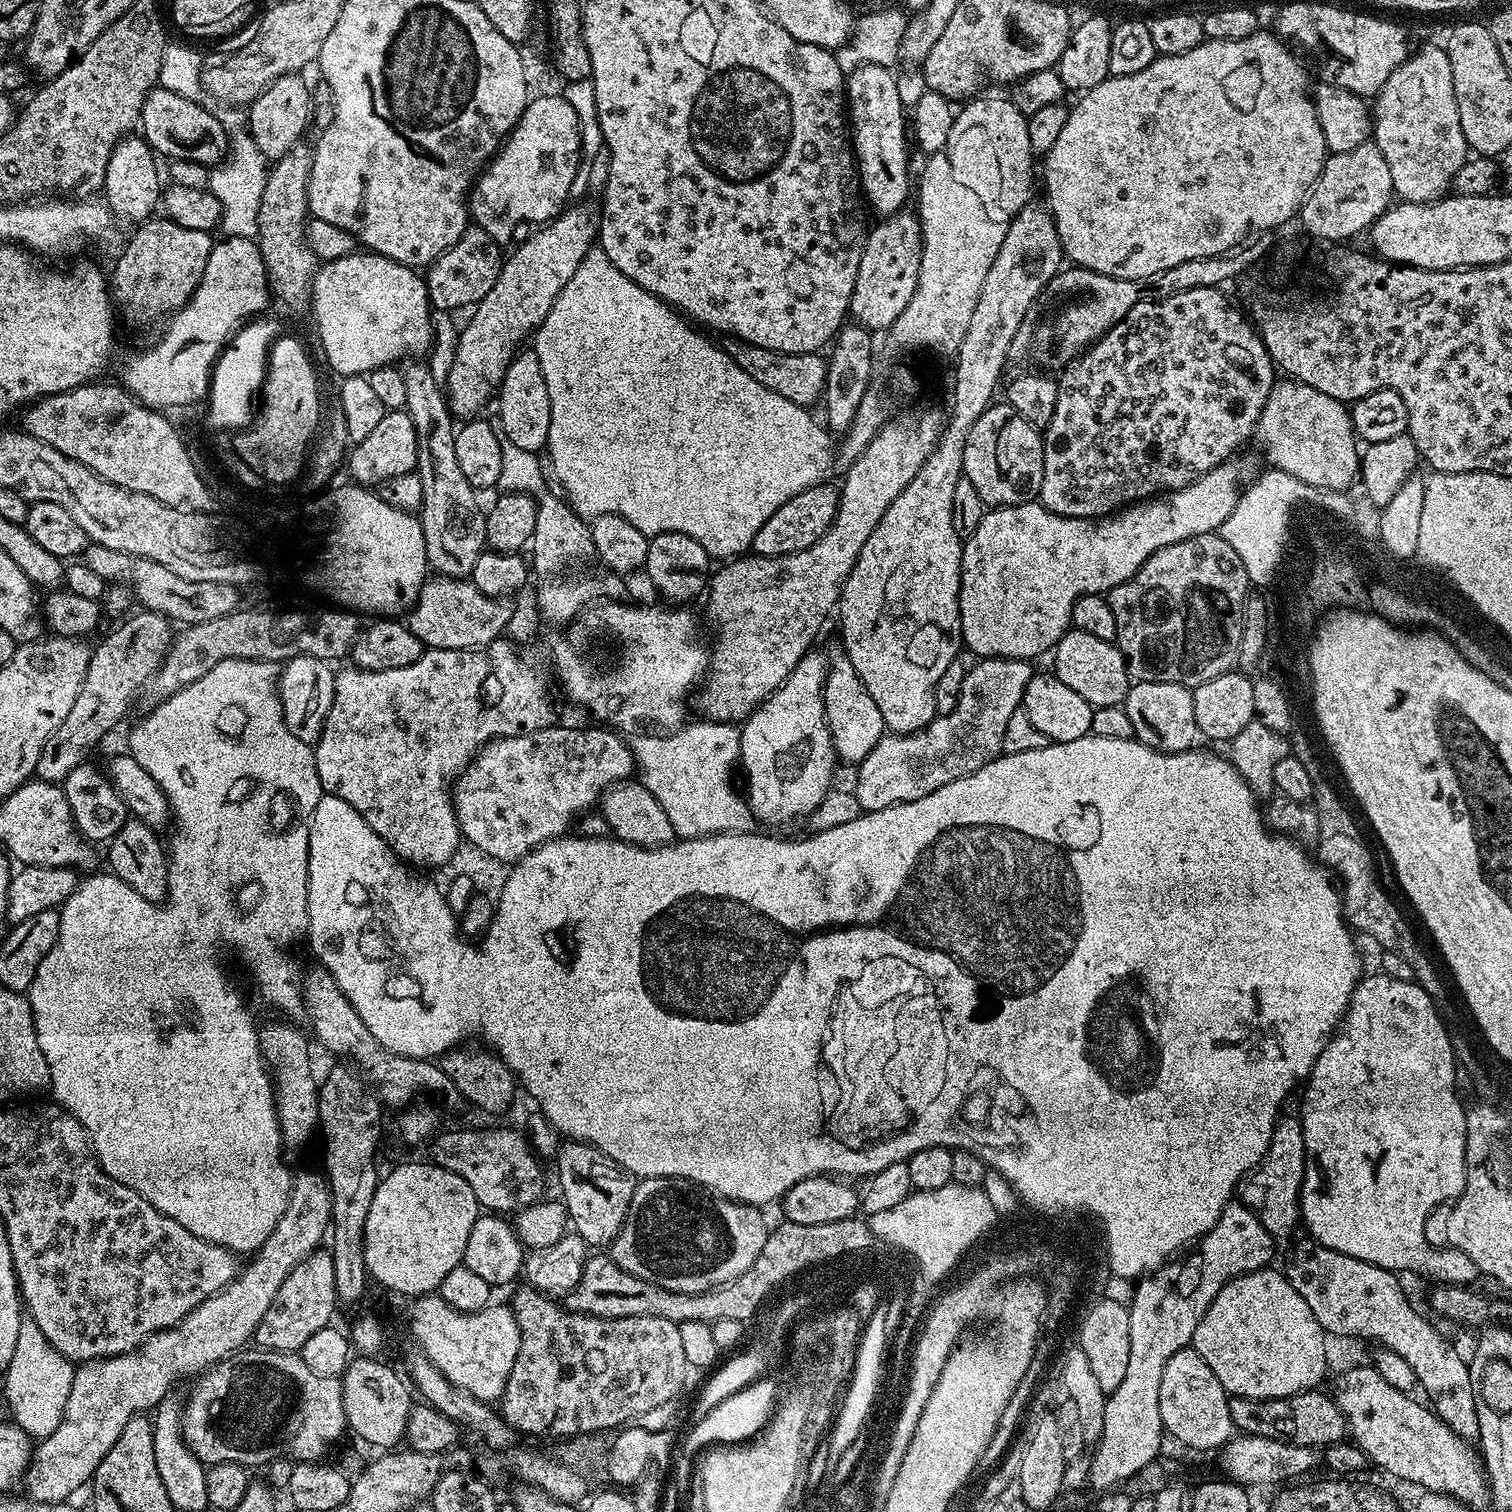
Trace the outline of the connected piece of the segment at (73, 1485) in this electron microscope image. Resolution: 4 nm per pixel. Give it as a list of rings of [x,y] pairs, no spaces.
[[[298,1170],[295,1173],[286,1210],[282,1212],[270,1237],[256,1250],[252,1258],[254,1260],[250,1261],[245,1269],[243,1267],[227,1287],[212,1295],[206,1302],[200,1303],[182,1322],[166,1331],[156,1332],[133,1352],[111,1356],[105,1360],[90,1360],[76,1368],[74,1386],[70,1386],[70,1398],[66,1400],[66,1410],[60,1419],[60,1425],[56,1427],[54,1434],[43,1437],[35,1445],[32,1453],[32,1462],[26,1473],[27,1499],[38,1504],[58,1504],[67,1501],[71,1497],[68,1496],[71,1492],[78,1491],[83,1484],[85,1487],[91,1481],[102,1458],[110,1454],[110,1446],[118,1442],[118,1434],[122,1434],[130,1418],[155,1409],[156,1405],[163,1402],[165,1396],[173,1391],[172,1383],[175,1380],[182,1379],[190,1372],[201,1373],[213,1364],[218,1364],[241,1351],[249,1343],[247,1340],[255,1335],[257,1326],[261,1324],[266,1310],[269,1309],[287,1274],[302,1258],[321,1245],[319,1243],[323,1236],[325,1239],[331,1225],[332,1193],[328,1188],[327,1179],[317,1172]]]

